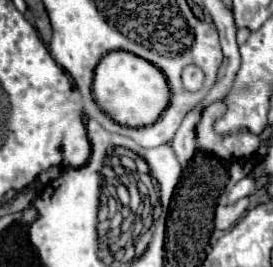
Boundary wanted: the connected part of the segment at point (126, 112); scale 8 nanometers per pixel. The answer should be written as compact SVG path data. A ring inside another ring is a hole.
M113 51L95 67L93 99L103 112L125 127L145 127L159 119L169 101L169 87L163 73L149 61L131 53Z

